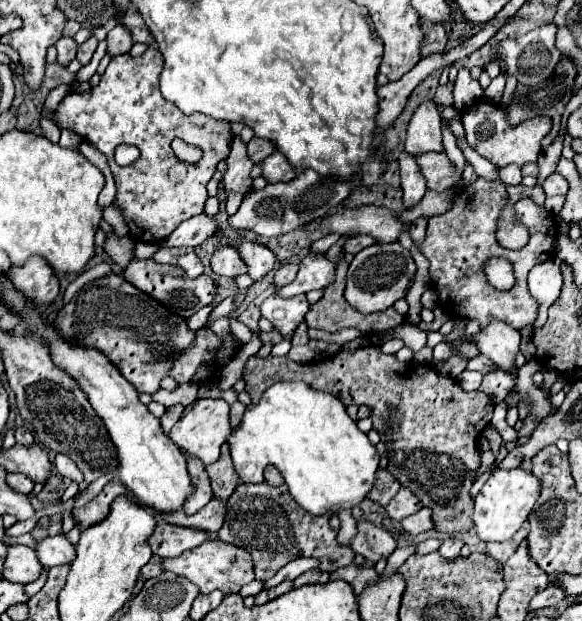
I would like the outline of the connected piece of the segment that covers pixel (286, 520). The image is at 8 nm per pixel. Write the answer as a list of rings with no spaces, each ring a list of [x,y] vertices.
[[[238,484],[234,494],[226,502],[226,522],[218,530],[218,538],[226,544],[242,546],[252,554],[256,566],[256,580],[272,578],[282,566],[296,558],[316,558],[318,570],[334,572],[342,566],[348,566],[354,560],[354,552],[350,546],[342,546],[336,540],[338,530],[332,530],[328,520],[332,512],[326,516],[310,516],[304,508],[292,500],[286,484],[270,486],[262,484]]]

